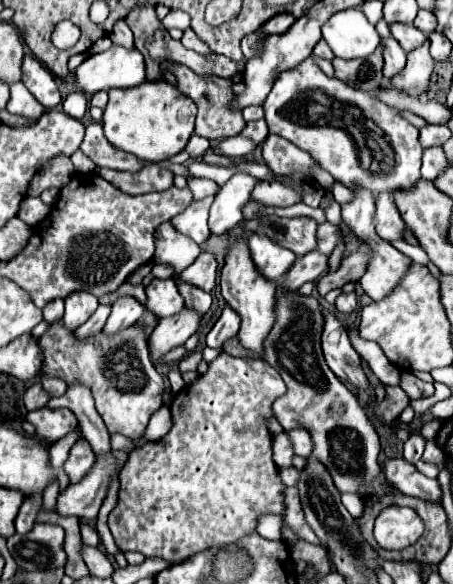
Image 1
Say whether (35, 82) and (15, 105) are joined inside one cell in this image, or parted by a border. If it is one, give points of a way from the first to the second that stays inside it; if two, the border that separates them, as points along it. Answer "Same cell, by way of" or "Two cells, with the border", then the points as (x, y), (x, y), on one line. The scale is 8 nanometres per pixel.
Two cells, with the border (21, 81), (26, 86), (26, 89), (30, 93), (32, 93), (32, 95), (34, 95), (34, 97), (47, 110)

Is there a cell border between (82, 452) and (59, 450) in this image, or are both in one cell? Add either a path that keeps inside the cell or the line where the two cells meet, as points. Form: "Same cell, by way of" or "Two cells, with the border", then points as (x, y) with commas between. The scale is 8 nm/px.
Two cells, with the border (71, 484), (70, 478), (64, 472), (63, 467), (66, 459), (68, 459), (70, 449), (79, 439)

